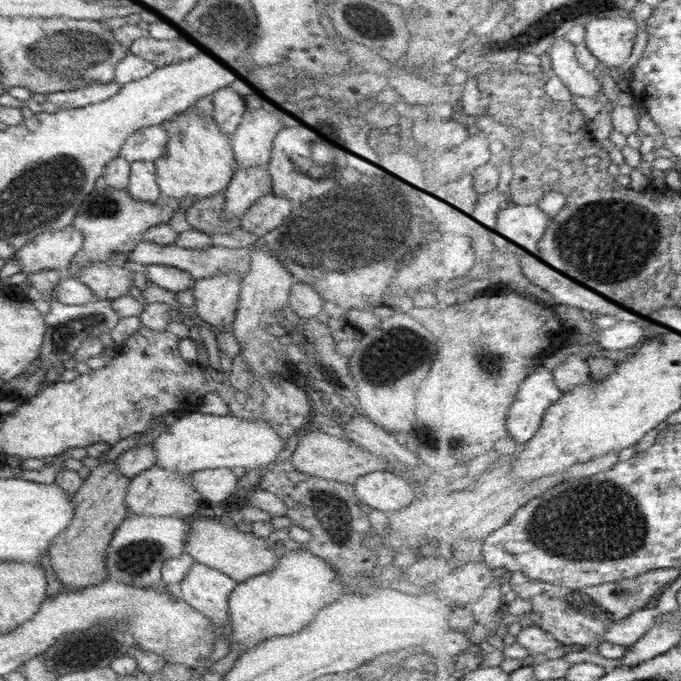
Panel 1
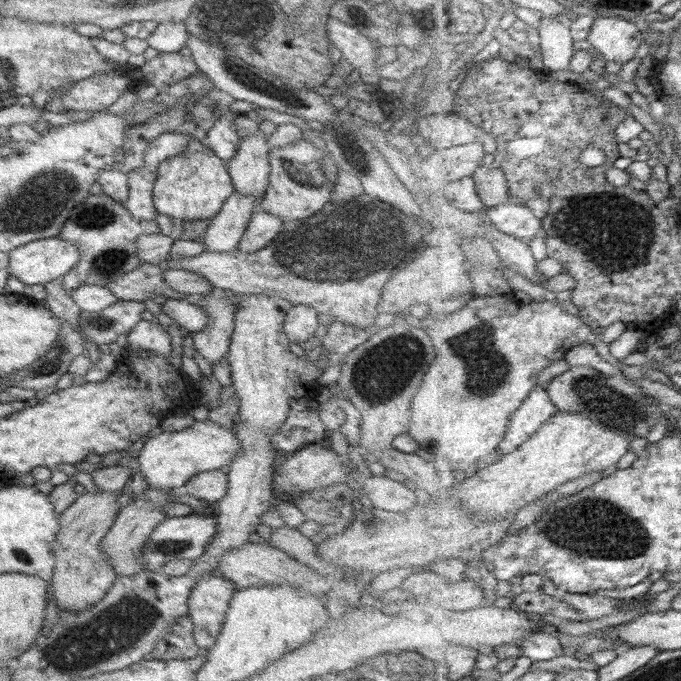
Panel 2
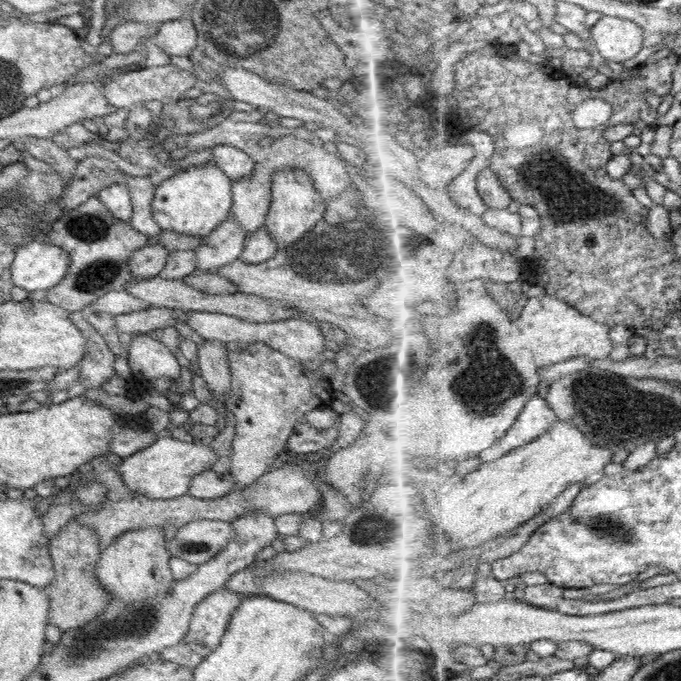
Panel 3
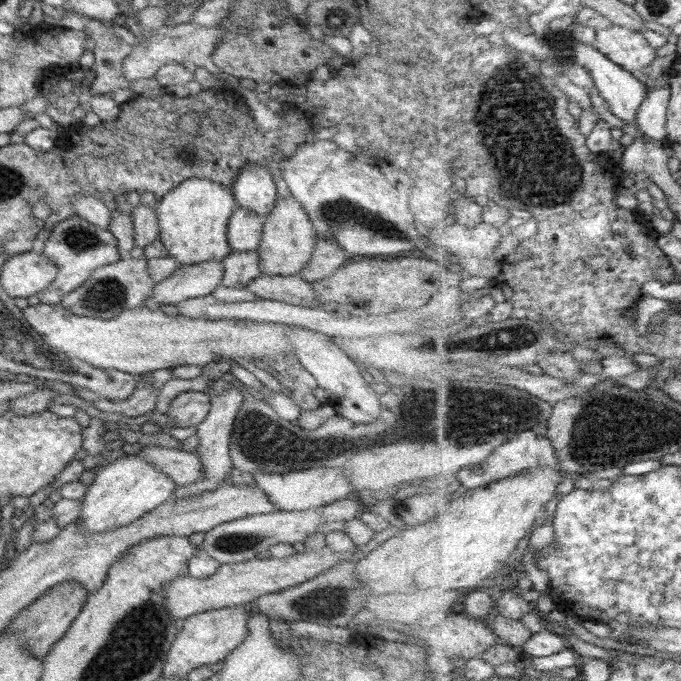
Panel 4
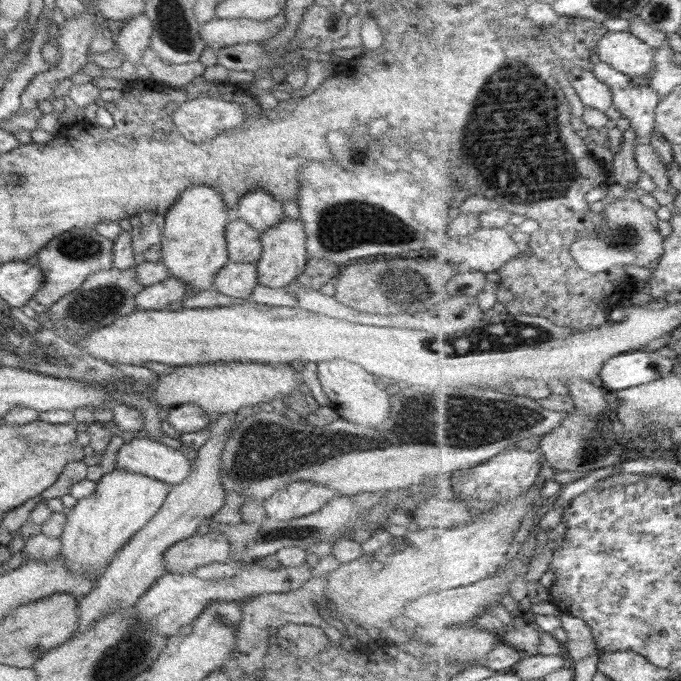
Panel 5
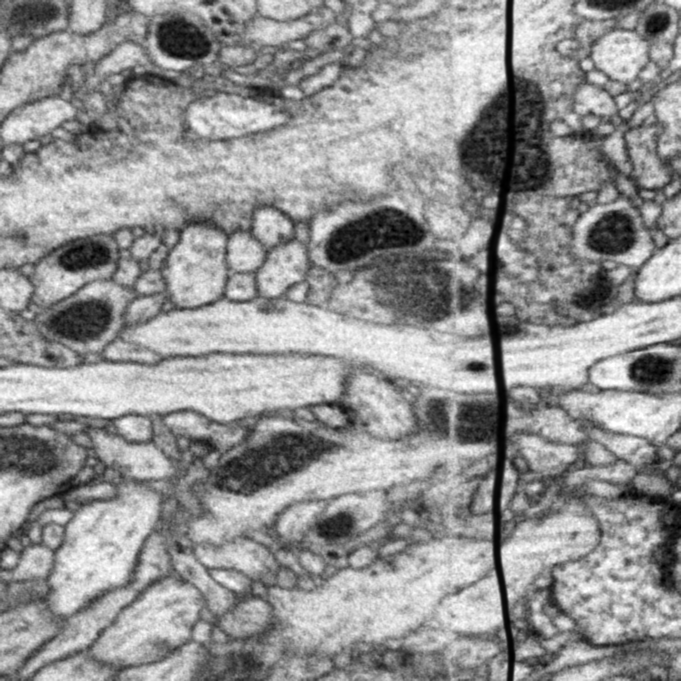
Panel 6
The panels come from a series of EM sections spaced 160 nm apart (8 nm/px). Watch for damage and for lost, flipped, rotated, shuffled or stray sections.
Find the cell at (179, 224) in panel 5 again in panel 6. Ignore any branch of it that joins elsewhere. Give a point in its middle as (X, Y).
(194, 270)

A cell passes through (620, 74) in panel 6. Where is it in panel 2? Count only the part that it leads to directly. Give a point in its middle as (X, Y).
(618, 40)

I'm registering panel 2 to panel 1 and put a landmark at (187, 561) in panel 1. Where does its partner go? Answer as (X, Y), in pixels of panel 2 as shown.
(186, 563)

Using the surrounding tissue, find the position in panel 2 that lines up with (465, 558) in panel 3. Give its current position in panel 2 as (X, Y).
(465, 562)

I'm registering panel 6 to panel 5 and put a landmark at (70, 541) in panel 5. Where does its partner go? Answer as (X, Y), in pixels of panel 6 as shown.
(73, 541)

